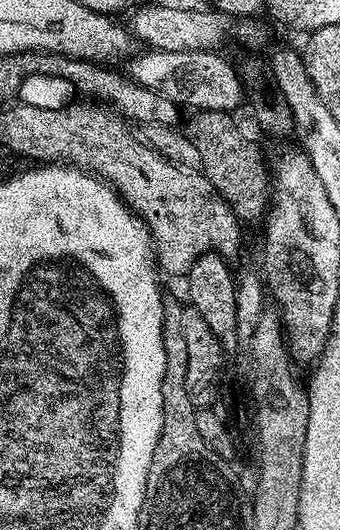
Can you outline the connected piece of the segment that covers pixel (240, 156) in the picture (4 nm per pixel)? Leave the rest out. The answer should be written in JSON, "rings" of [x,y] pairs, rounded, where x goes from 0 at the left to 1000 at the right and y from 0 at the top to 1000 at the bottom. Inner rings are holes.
{"rings":[[[591,206],[562,215],[553,230],[544,226],[535,236],[541,257],[553,258],[582,277],[588,294],[585,317],[594,321],[603,338],[629,351],[650,372],[668,379],[685,402],[715,419],[762,419],[779,408],[794,385],[794,311],[776,306],[776,289],[682,230],[685,215],[671,209],[629,209],[626,206]]]}

